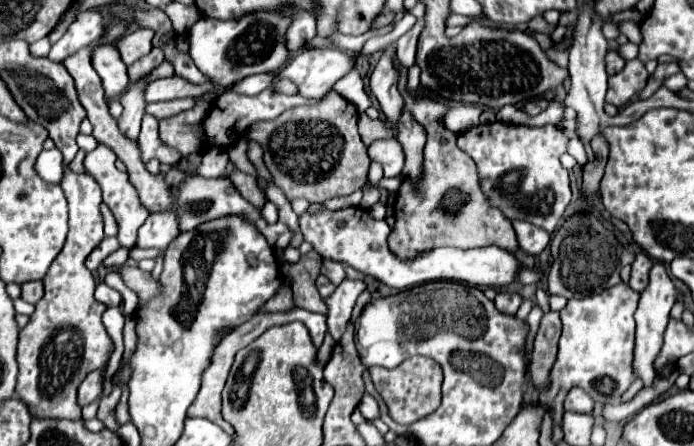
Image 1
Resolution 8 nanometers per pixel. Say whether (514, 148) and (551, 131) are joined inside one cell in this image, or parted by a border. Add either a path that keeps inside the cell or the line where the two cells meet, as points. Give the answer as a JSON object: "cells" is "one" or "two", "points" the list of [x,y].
{"cells":"one","points":[[528,137],[540,135]]}

